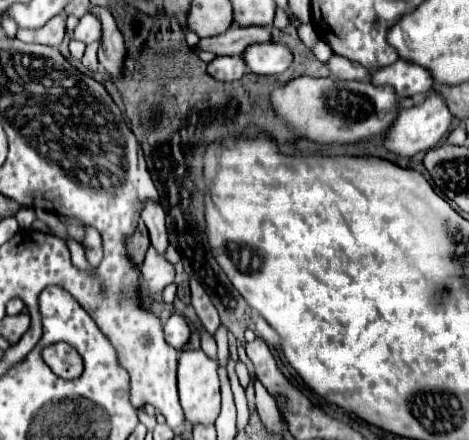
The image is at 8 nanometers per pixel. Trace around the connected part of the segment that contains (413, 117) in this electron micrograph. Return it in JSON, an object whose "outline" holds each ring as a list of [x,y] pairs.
{"outline":[[[433,93],[423,103],[413,105],[411,109],[397,111],[397,119],[393,121],[393,127],[389,127],[389,131],[385,133],[383,145],[385,145],[385,149],[389,149],[391,153],[395,153],[399,157],[413,157],[421,151],[429,151],[447,133],[451,119],[453,119],[453,115],[447,109],[447,105],[443,103],[443,99],[437,93]]]}

